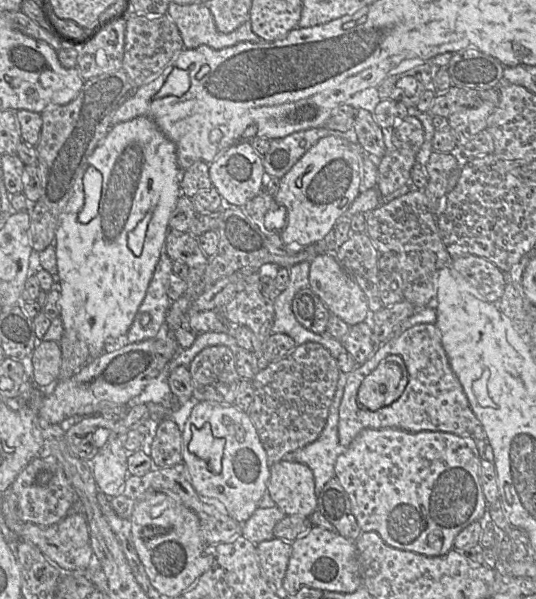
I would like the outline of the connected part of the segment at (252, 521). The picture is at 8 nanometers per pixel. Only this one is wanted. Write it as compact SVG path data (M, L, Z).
M277 506L272 508L257 508L251 517L242 524L242 533L254 544L274 538L274 526L282 520L284 514Z

